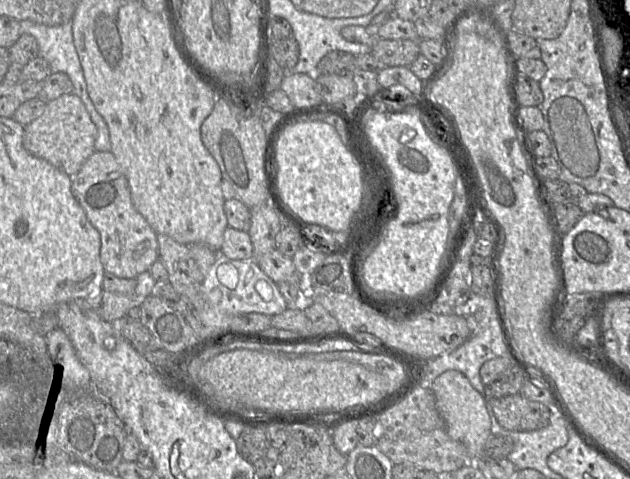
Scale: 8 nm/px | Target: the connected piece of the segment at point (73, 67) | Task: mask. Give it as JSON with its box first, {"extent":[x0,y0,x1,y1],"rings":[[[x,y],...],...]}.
{"extent":[20,20,111,151],"rings":[[[31,20],[20,21],[21,35],[30,34],[37,40],[39,46],[39,57],[44,58],[50,65],[52,73],[66,73],[73,84],[73,93],[83,101],[93,123],[97,128],[97,138],[95,141],[95,151],[110,151],[111,141],[107,123],[96,110],[87,91],[87,84],[84,77],[81,62],[76,51],[72,33],[72,21],[58,26],[47,26]]]}

